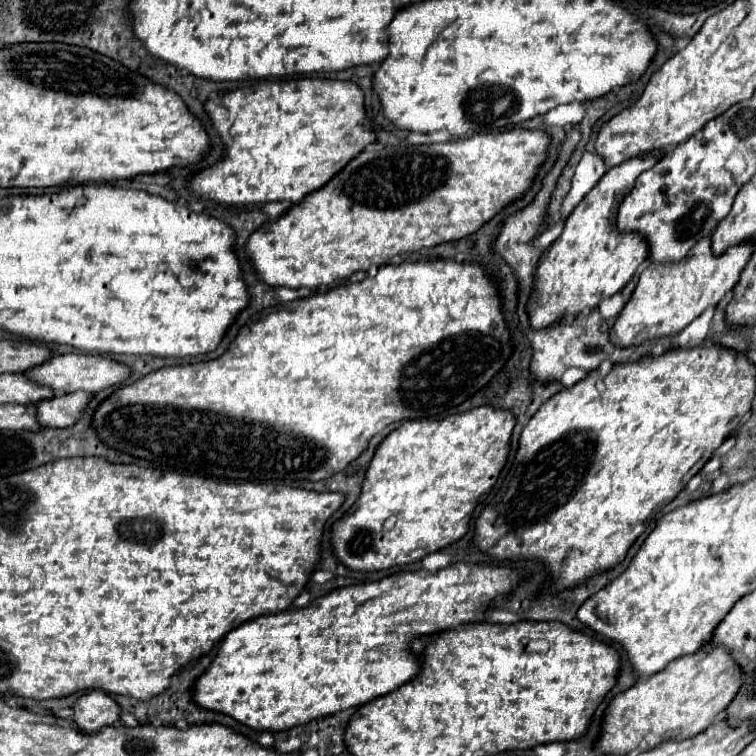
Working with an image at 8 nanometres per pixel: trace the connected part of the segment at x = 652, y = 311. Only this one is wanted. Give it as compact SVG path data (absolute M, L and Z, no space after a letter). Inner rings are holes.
M710 235L704 237L704 241L698 241L692 247L692 253L680 261L680 265L650 265L642 271L640 281L626 303L626 307L620 311L614 327L610 329L610 341L620 347L640 345L642 341L674 335L682 331L690 321L694 321L704 309L716 307L726 291L730 291L744 265L748 263L752 255L752 241L746 241L744 245L734 245L728 249L728 253L722 253L722 257L716 257L712 253L712 241Z

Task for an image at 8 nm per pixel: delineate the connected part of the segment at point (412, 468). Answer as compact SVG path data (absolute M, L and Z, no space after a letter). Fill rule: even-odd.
M482 405L451 414L440 421L408 421L392 431L378 447L362 487L356 511L348 511L332 525L332 547L336 557L354 571L380 571L410 565L422 557L456 543L468 533L468 523L482 495L486 495L510 453L510 437L516 415L506 409Z

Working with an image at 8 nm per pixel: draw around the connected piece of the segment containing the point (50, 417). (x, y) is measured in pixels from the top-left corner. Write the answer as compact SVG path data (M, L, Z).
M76 391L62 397L54 397L52 401L40 401L36 403L40 417L38 421L44 427L56 427L56 429L72 427L82 417L82 411L86 409L92 397L94 397L92 393L88 395L84 391Z

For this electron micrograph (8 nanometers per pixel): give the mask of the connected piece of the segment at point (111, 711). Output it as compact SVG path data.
M90 691L82 695L74 705L74 723L92 733L106 725L114 725L120 719L120 705L104 691Z

